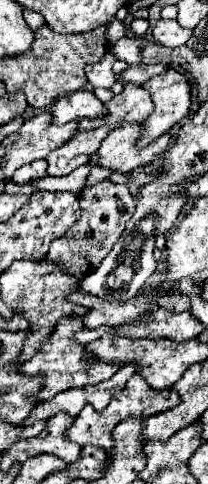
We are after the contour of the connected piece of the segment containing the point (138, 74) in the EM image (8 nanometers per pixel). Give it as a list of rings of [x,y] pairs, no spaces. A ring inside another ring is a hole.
[[[129,65],[123,73],[117,75],[117,81],[123,83],[123,85],[127,85],[127,83],[131,83],[131,85],[135,85],[135,83],[145,83],[145,81],[149,81],[151,77],[161,75],[165,69],[167,69],[165,65],[149,65],[149,67]]]

